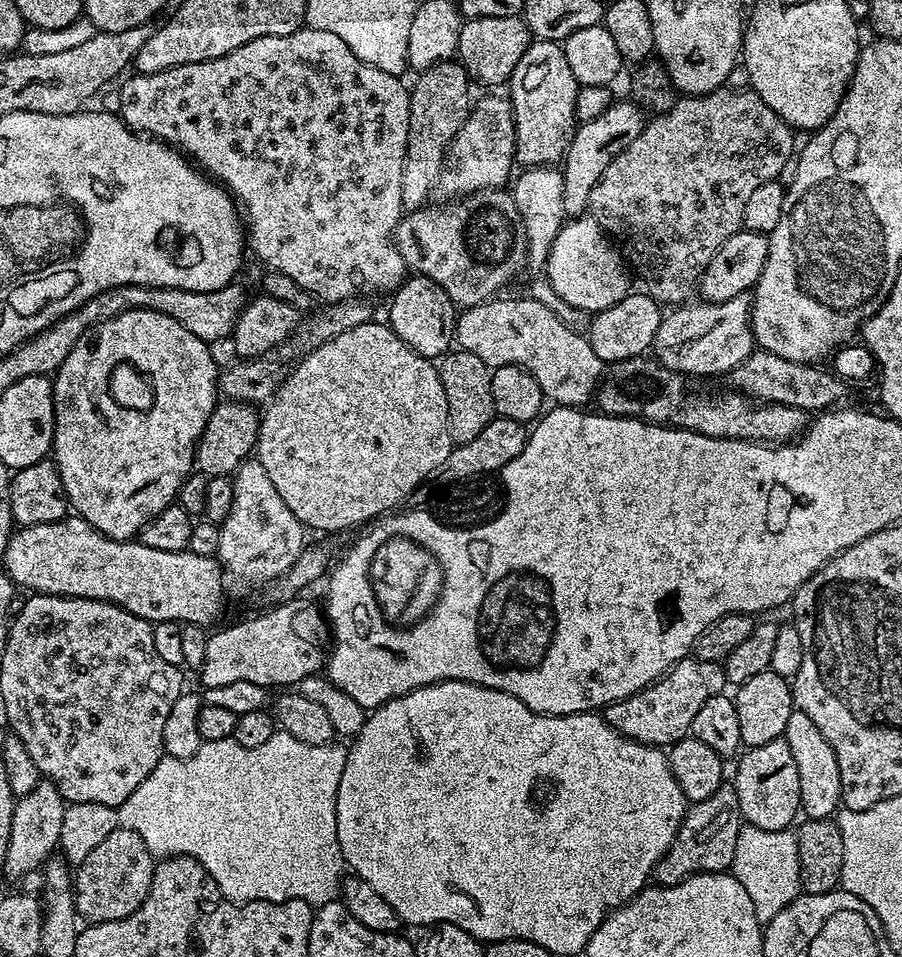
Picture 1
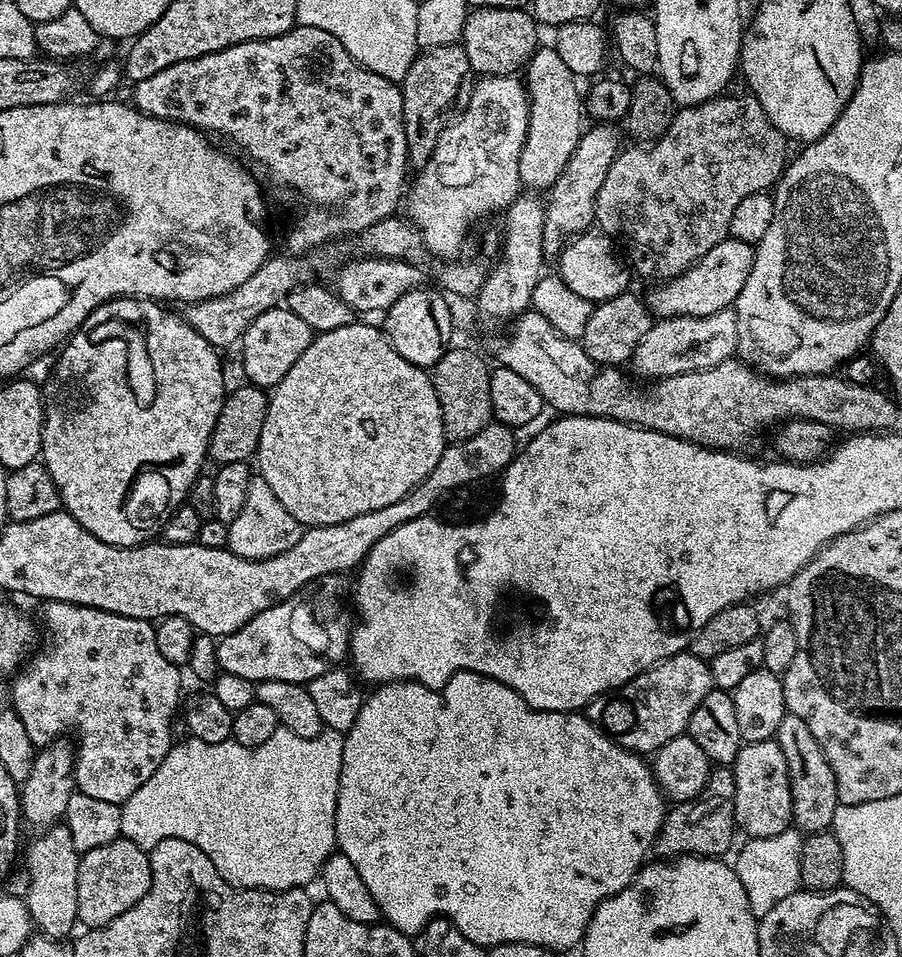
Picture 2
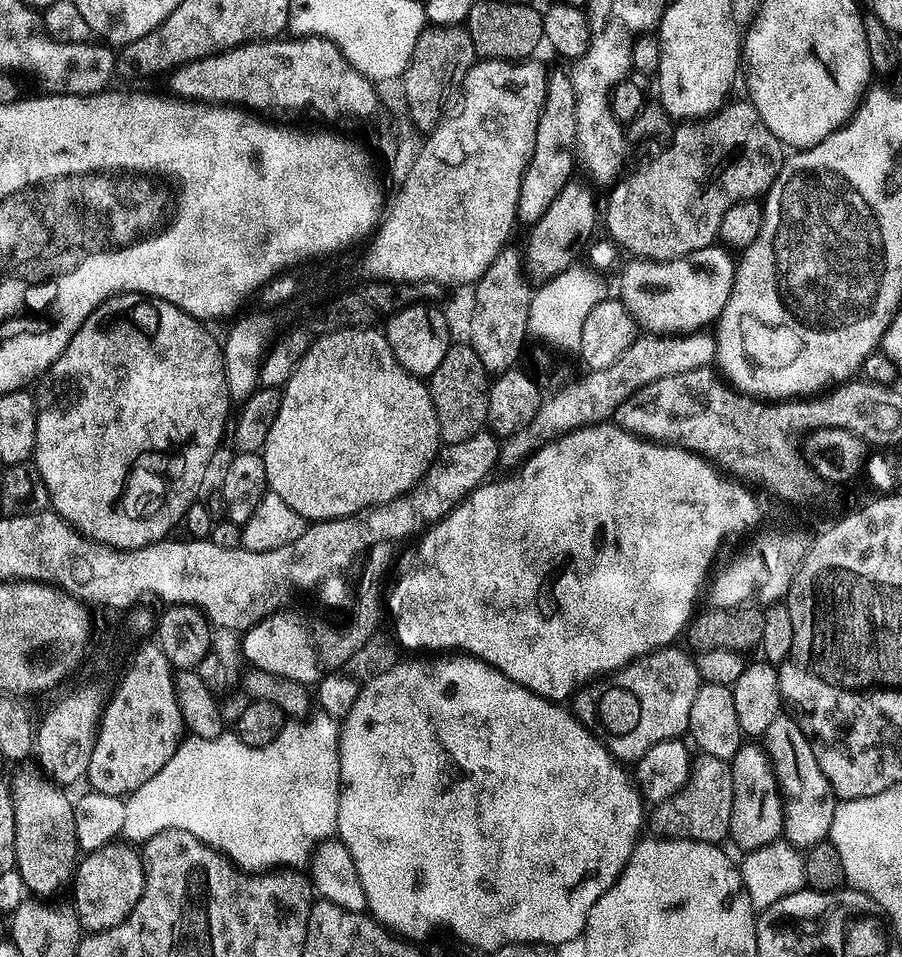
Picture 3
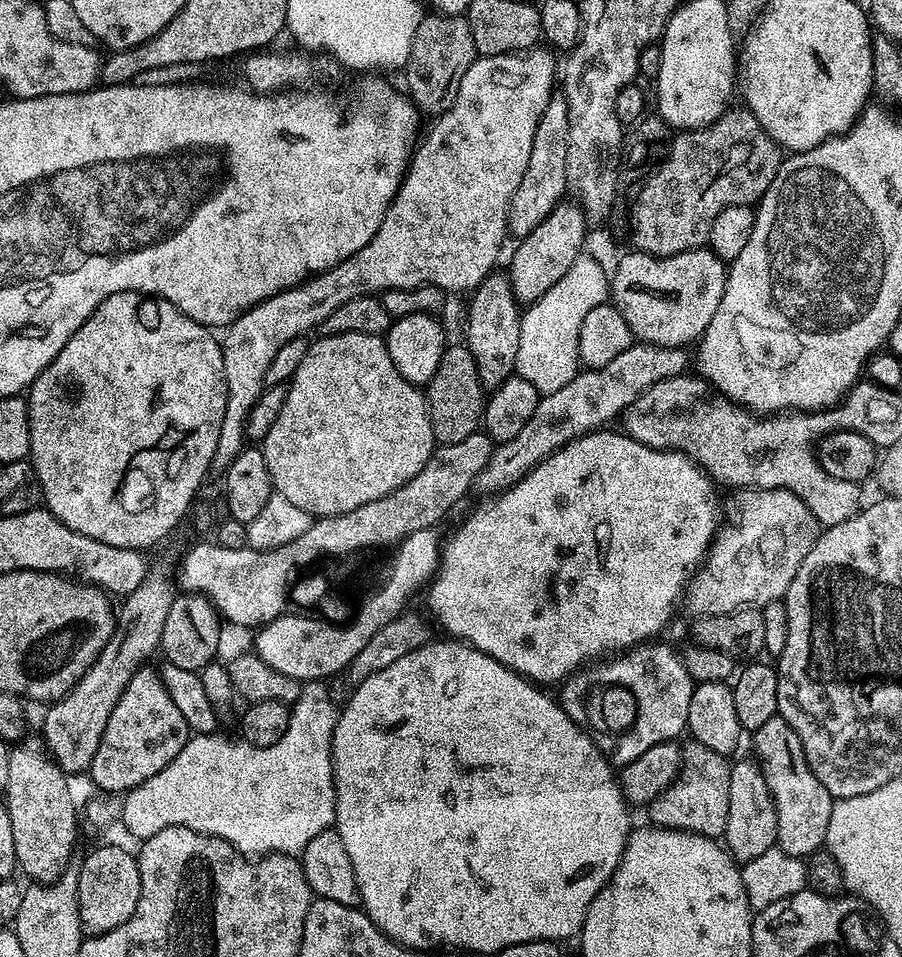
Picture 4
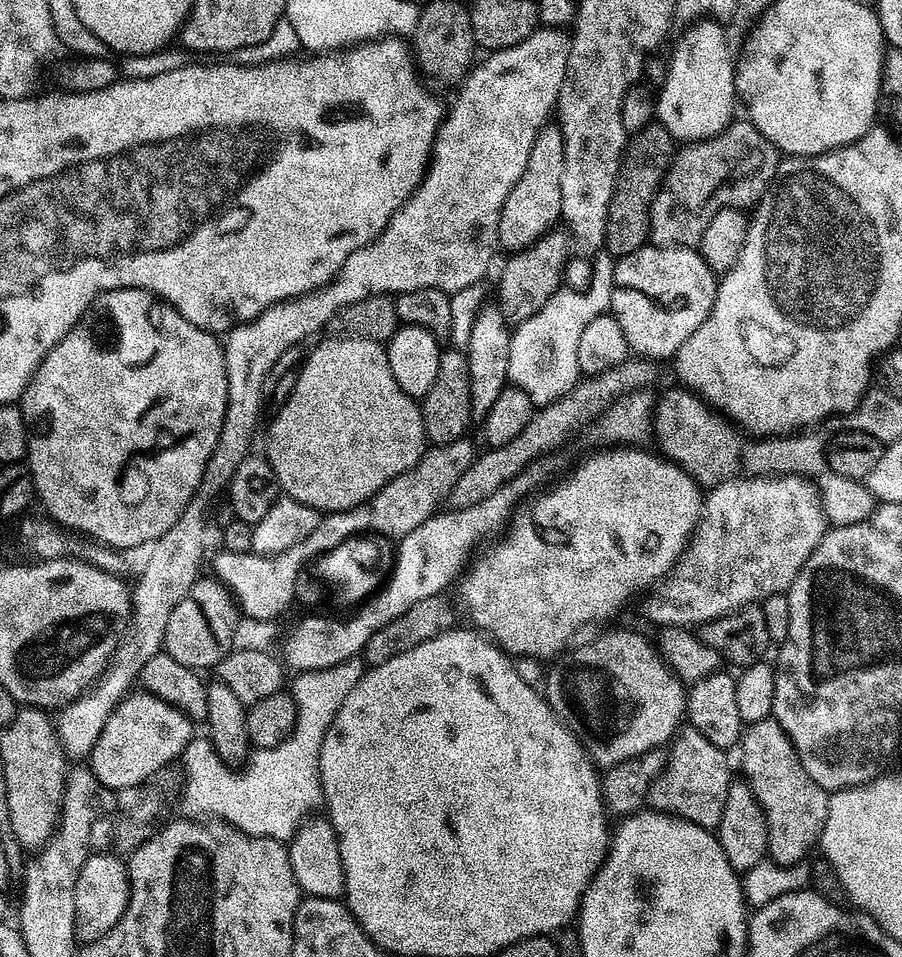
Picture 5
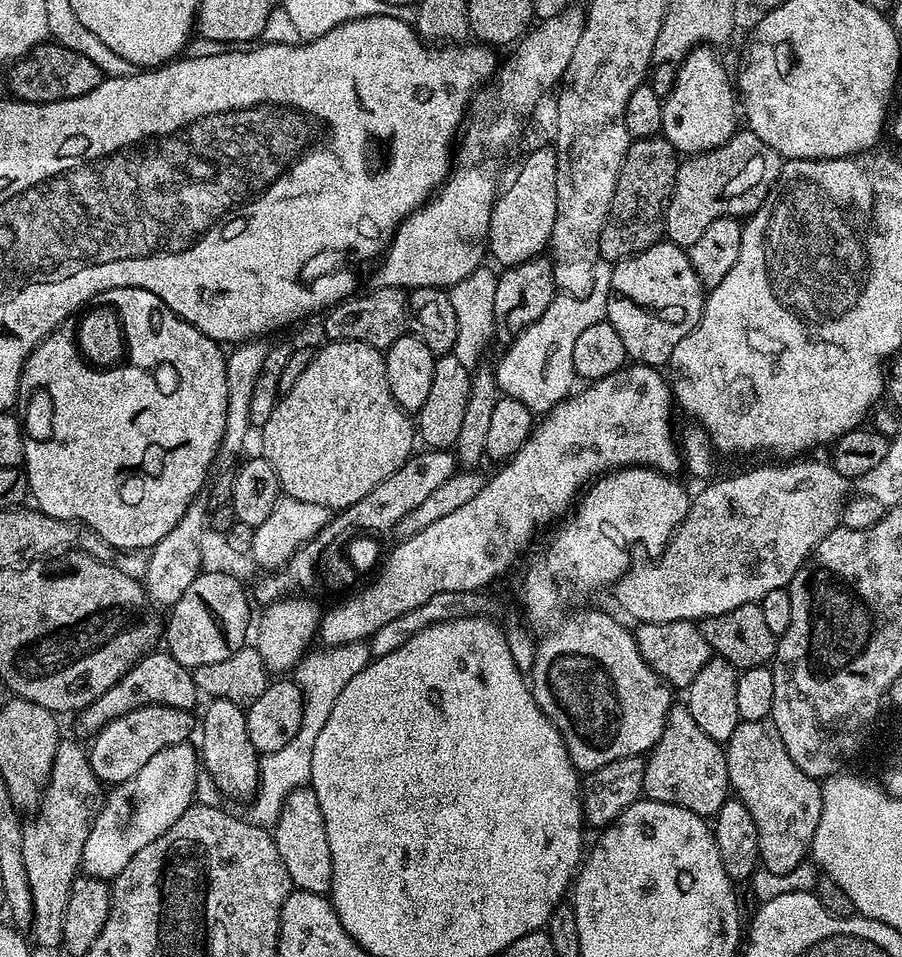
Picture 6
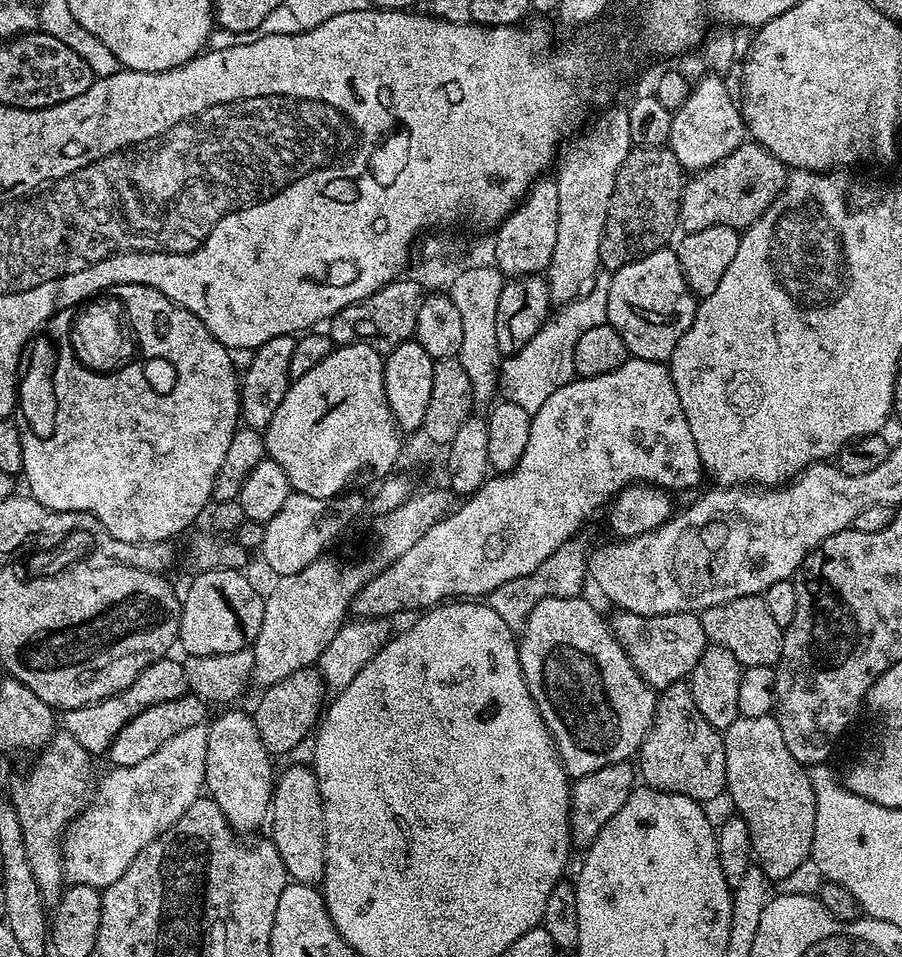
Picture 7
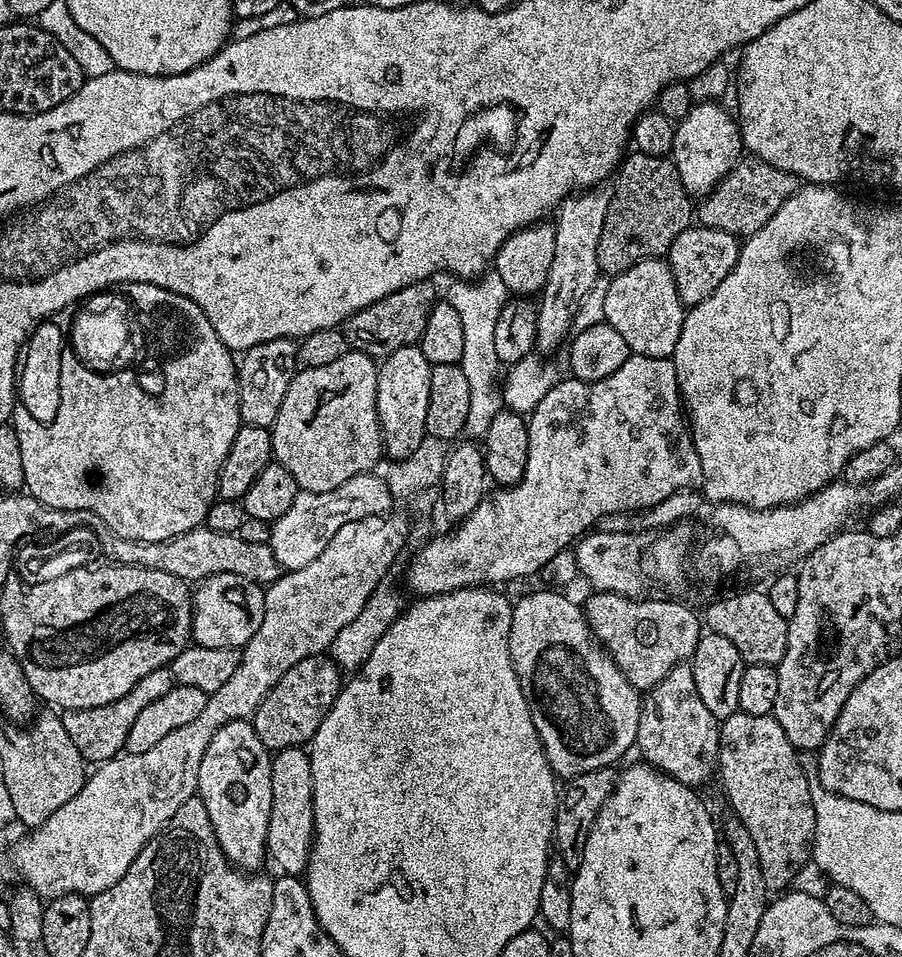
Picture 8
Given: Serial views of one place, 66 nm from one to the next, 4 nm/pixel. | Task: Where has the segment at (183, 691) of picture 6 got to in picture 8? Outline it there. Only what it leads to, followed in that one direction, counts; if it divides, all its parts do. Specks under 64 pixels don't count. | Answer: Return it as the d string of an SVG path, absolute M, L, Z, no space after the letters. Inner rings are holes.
M171 667L150 670L150 674L146 674L146 678L142 678L142 682L138 682L138 686L130 690L130 694L114 702L106 702L106 706L94 706L86 710L67 709L62 716L66 734L70 734L74 746L78 746L78 754L82 754L85 762L92 766L99 766L105 760L112 760L124 752L126 734L130 734L130 726L134 726L138 714L142 714L142 710L146 710L150 702L162 698L162 694L166 694L166 690L170 690L173 686Z

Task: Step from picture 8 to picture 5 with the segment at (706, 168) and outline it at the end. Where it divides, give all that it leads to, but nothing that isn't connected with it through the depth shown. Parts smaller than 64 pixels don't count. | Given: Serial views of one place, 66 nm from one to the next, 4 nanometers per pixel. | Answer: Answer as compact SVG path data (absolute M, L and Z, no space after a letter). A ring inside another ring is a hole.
M699 19L681 32L664 83L658 88L655 119L677 142L705 140L727 128L736 104L738 108L734 59L726 50L725 25L719 19Z

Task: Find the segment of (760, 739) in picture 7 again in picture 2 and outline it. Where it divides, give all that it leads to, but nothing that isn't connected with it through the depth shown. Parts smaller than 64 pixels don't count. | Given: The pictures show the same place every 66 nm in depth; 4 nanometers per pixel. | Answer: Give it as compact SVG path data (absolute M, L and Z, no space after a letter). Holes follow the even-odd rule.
M786 714L778 726L774 739L778 746L782 746L788 763L793 798L792 819L795 827L804 834L829 831L838 807L838 790L834 770L830 770L830 762L826 762L814 734L810 734L810 726L806 726L802 718Z

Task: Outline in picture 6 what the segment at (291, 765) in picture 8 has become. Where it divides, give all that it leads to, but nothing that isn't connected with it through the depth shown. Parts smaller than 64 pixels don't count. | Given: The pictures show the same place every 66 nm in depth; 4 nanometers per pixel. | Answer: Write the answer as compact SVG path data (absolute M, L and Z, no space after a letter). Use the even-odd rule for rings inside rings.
M301 786L284 802L284 809L274 825L278 854L286 862L286 874L290 874L293 889L301 892L327 893L332 887L332 858L330 842L326 838L326 822L322 818L322 806L311 786Z

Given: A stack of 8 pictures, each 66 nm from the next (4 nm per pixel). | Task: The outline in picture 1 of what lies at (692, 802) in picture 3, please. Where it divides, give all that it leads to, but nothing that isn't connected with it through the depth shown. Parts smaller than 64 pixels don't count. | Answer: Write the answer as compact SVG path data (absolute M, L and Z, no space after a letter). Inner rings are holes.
M731 783L720 785L710 798L695 801L684 813L672 848L656 863L654 876L661 884L676 884L696 872L726 872L734 862L734 846L742 827L738 794Z

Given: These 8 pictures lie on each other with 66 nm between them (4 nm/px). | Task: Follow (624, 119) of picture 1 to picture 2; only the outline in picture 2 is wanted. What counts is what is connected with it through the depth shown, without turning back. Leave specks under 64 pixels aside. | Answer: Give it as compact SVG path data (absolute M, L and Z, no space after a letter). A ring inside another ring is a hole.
M593 123L581 135L574 154L570 154L566 170L562 170L555 184L547 189L542 226L545 257L559 257L570 238L582 235L596 224L596 195L598 190L602 190L602 182L606 182L606 174L610 170L612 160L622 150L618 129L616 124Z

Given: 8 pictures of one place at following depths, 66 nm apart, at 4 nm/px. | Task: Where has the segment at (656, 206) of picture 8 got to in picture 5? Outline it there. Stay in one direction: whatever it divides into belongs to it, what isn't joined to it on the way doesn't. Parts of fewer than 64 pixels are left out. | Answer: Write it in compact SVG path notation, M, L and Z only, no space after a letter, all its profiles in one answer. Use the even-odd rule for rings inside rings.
M658 122L649 124L641 132L631 133L630 139L624 146L620 175L616 178L616 189L610 198L606 218L604 248L609 256L619 258L649 243L650 206L677 151L677 141L673 140L672 135Z

